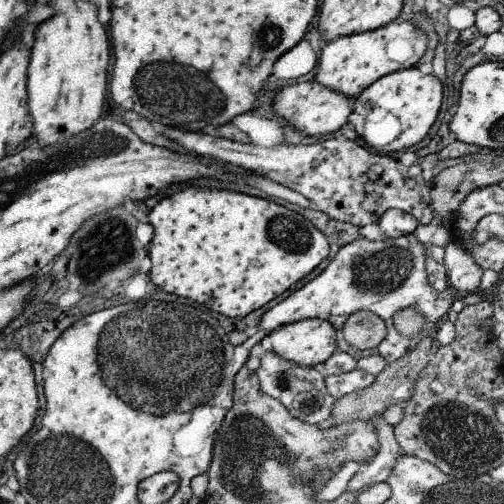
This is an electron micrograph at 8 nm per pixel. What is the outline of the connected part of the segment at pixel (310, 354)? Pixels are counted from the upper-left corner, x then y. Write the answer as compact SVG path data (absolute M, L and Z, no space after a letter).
M301 320L269 334L273 354L299 368L325 364L337 352L337 328L323 320Z

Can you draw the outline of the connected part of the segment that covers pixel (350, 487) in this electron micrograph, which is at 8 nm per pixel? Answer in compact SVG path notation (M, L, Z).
M375 418L373 426L377 428L377 438L379 438L379 452L375 454L373 460L369 460L347 484L347 492L357 492L363 488L369 488L373 484L381 484L389 478L391 470L395 468L399 456L403 456L403 450L399 448L395 440L395 428L387 424L383 418Z

